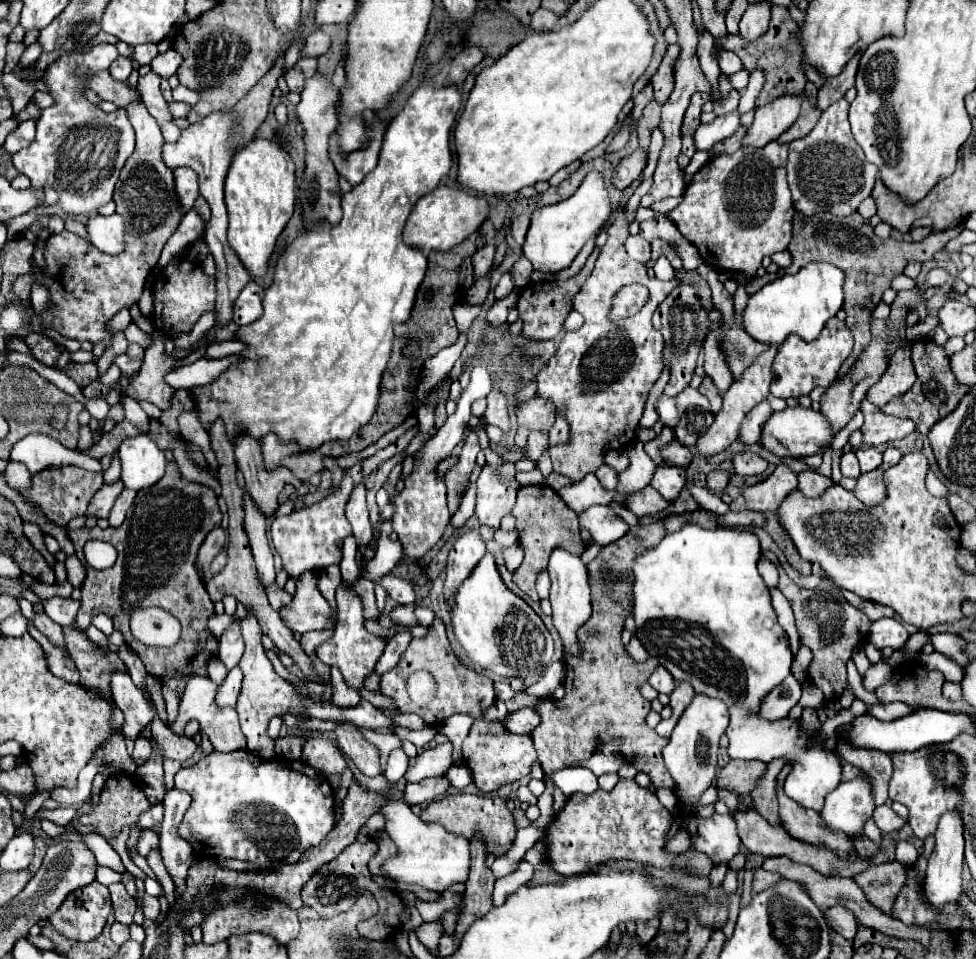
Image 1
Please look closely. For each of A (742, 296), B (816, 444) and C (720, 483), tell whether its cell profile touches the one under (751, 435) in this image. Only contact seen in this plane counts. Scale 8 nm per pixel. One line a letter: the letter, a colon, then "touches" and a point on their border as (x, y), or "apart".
A: apart
B: touches (764, 424)
C: apart

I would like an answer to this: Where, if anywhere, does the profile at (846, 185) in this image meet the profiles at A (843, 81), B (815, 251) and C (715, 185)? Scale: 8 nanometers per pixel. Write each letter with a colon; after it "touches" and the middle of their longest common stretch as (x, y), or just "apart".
A: touches (832, 103)
B: touches (806, 214)
C: touches (787, 180)

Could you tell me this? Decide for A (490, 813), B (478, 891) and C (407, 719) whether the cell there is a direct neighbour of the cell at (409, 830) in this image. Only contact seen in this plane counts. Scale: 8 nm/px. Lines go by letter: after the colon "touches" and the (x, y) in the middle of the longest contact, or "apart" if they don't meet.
A: touches (443, 826)
B: touches (470, 861)
C: apart

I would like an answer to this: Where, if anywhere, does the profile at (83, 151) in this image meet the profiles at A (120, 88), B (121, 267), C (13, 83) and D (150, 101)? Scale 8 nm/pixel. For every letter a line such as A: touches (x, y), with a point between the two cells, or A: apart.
A: touches (94, 74)
B: touches (130, 154)
C: touches (45, 83)
D: apart

